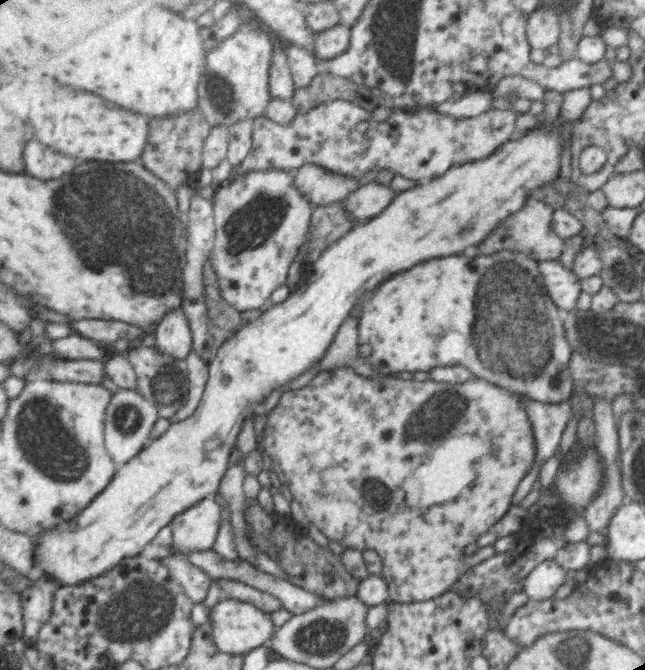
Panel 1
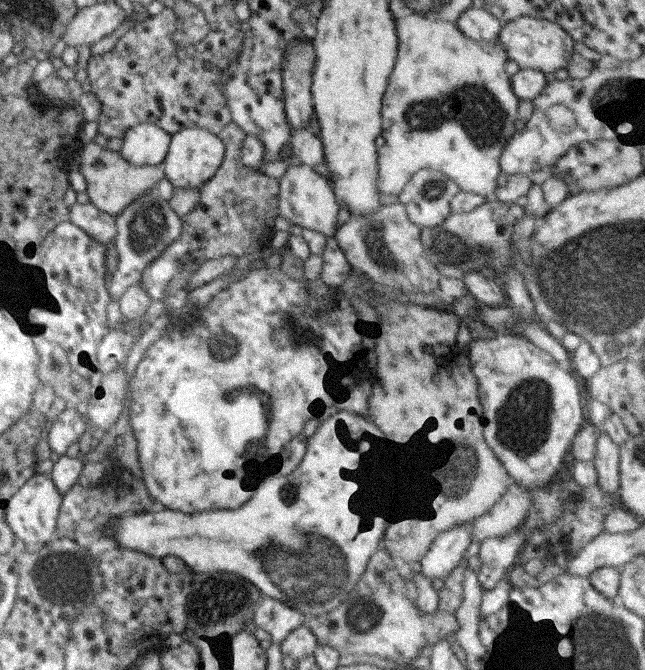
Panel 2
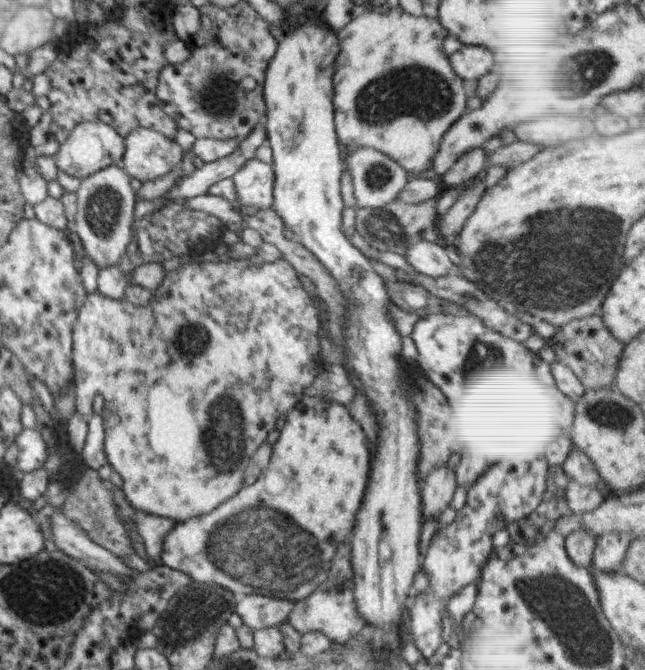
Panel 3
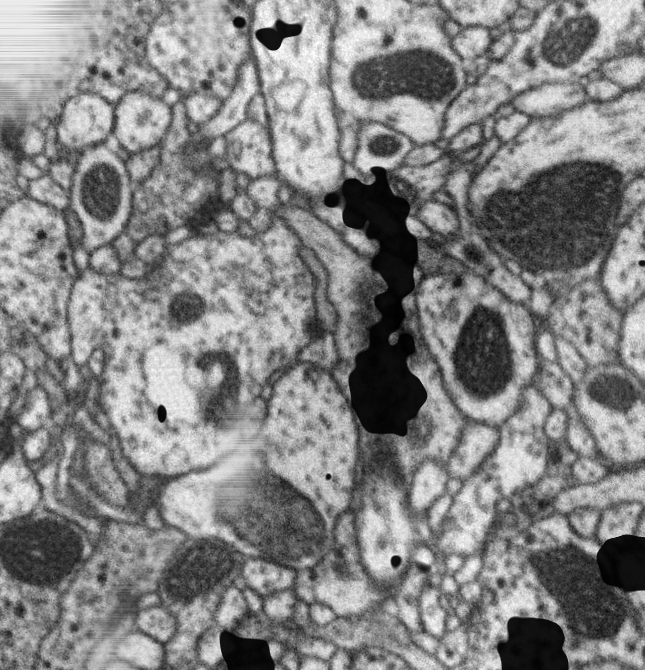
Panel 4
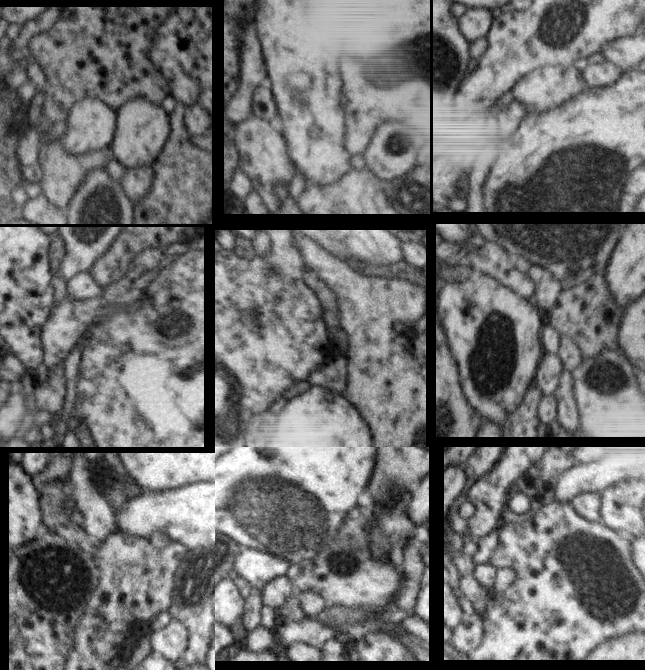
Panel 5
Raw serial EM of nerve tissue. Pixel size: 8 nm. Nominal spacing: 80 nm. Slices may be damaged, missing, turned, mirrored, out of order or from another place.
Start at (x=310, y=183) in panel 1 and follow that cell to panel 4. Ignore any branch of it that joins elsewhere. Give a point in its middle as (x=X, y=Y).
(x=478, y=440)

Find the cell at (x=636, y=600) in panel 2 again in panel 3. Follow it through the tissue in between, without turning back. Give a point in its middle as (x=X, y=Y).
(x=610, y=551)

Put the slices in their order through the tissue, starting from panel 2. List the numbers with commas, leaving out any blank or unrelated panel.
2, 5, 4, 3, 1

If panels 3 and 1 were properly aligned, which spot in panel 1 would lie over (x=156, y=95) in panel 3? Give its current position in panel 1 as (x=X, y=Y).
(x=181, y=657)

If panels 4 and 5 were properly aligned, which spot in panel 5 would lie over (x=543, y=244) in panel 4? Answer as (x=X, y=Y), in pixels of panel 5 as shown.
(x=548, y=239)

